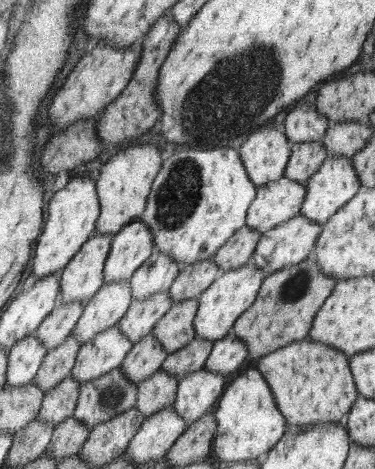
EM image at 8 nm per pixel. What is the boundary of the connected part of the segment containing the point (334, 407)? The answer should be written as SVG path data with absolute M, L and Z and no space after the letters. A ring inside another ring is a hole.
M308 337L265 355L257 363L257 368L274 393L278 408L289 426L294 427L326 422L343 423L343 418L356 401L356 389L348 366L349 361L346 361L346 355L342 352L310 341Z

